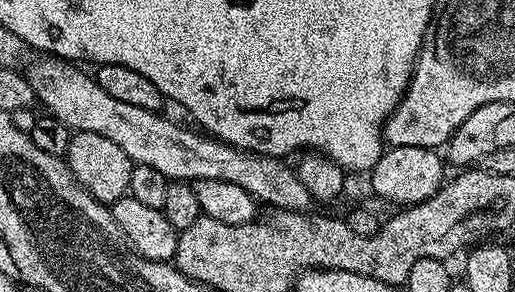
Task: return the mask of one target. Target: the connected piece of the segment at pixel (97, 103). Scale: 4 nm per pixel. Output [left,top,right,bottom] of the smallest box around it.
[26,56,313,212]

